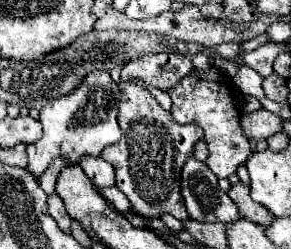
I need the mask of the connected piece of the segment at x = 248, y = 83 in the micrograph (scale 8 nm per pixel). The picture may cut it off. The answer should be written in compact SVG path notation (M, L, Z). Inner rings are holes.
M240 67L232 81L234 81L234 85L240 89L240 93L244 93L244 95L254 95L254 97L258 97L260 101L266 99L266 97L264 97L264 91L262 91L262 77L260 77L256 71L252 71L250 67Z

